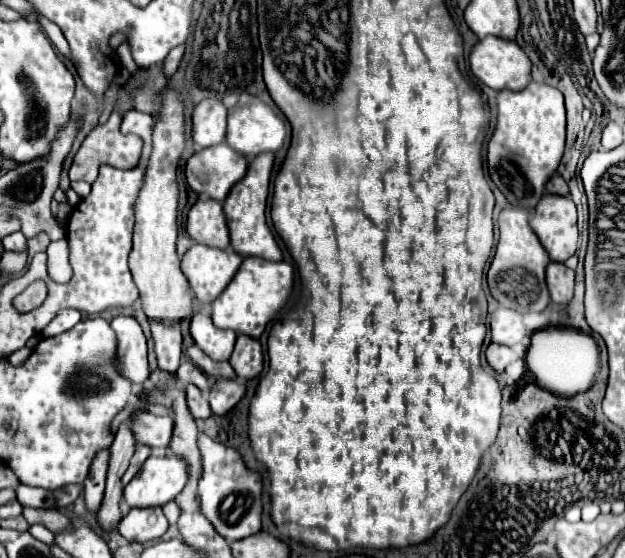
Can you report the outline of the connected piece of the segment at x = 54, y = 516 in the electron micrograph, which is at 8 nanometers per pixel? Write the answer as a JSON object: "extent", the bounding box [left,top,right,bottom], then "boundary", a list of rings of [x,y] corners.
{"extent":[23,507,71,535],"boundary":[[[25,507],[23,509],[23,517],[29,521],[29,525],[41,523],[49,531],[53,531],[55,535],[71,527],[71,521],[63,513],[59,513],[57,509],[49,509],[47,511],[47,509],[31,509],[31,507]]]}

